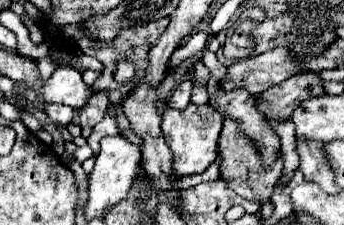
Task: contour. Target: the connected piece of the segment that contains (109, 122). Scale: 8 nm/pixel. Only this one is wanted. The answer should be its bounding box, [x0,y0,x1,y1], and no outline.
[87,111,119,155]

